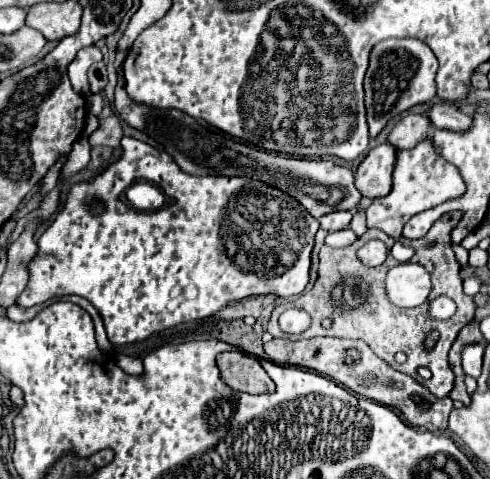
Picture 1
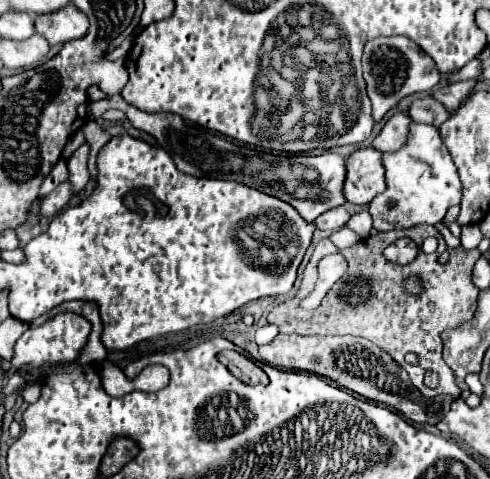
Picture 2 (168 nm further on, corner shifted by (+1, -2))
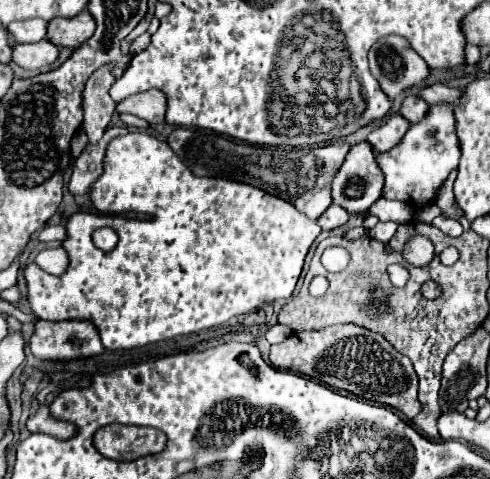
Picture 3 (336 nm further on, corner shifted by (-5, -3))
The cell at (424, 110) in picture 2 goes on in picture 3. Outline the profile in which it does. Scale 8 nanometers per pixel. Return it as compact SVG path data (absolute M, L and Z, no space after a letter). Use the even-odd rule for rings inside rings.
M406 96L400 106L400 116L404 116L408 122L418 122L426 114L426 110L428 110L428 104L422 98Z

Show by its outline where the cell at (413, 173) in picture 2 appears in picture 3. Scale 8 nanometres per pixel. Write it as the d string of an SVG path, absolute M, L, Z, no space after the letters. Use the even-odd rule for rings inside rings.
M438 104L428 108L428 116L424 120L412 124L400 144L388 152L376 152L376 162L380 170L386 174L386 186L384 186L384 198L402 200L410 206L422 208L424 204L432 202L442 186L442 182L448 178L448 174L458 168L460 162L460 144L456 136L456 118L454 118L454 106L450 104Z

